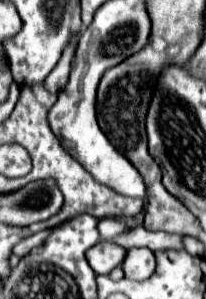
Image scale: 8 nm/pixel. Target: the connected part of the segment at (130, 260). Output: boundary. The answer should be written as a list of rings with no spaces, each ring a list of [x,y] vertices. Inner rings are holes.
[[[131,248],[123,260],[123,276],[127,280],[145,280],[155,270],[155,258],[149,248]]]

